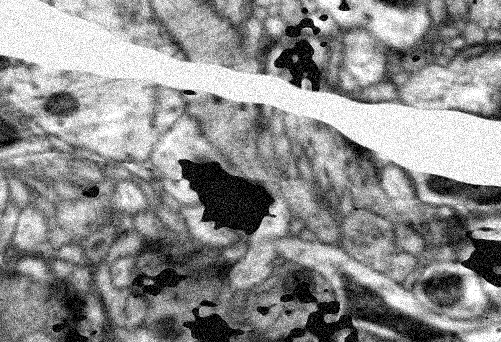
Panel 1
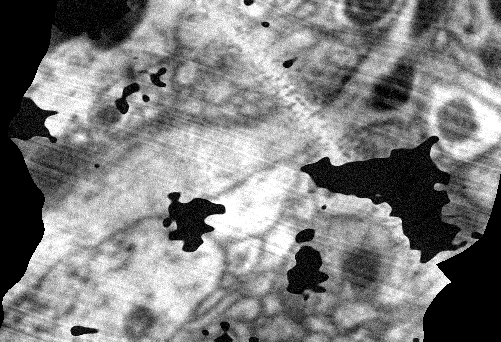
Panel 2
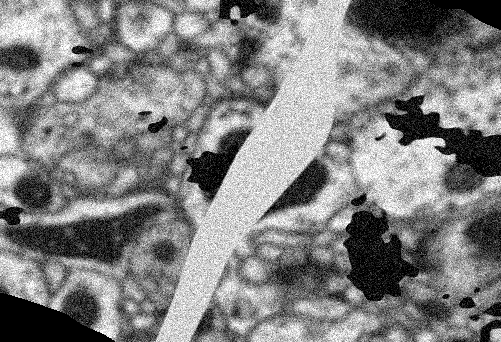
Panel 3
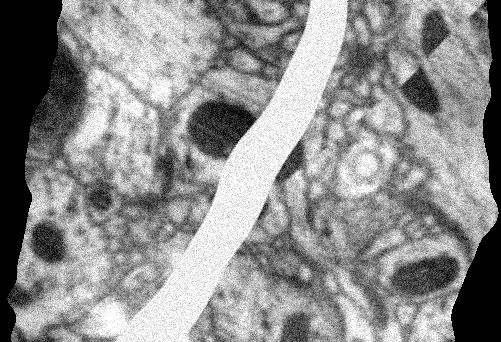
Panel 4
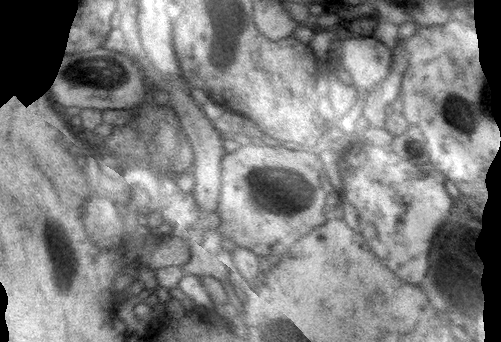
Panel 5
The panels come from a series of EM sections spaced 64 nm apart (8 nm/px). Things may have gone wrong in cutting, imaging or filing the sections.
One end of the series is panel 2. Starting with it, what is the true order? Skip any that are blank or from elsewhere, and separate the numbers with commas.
2, 1, 3, 4, 5

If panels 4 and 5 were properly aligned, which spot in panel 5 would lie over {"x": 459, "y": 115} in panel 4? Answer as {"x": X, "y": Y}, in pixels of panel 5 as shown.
{"x": 21, "y": 207}

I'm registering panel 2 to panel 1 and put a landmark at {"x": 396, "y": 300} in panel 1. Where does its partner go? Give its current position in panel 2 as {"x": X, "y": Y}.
{"x": 381, "y": 58}

